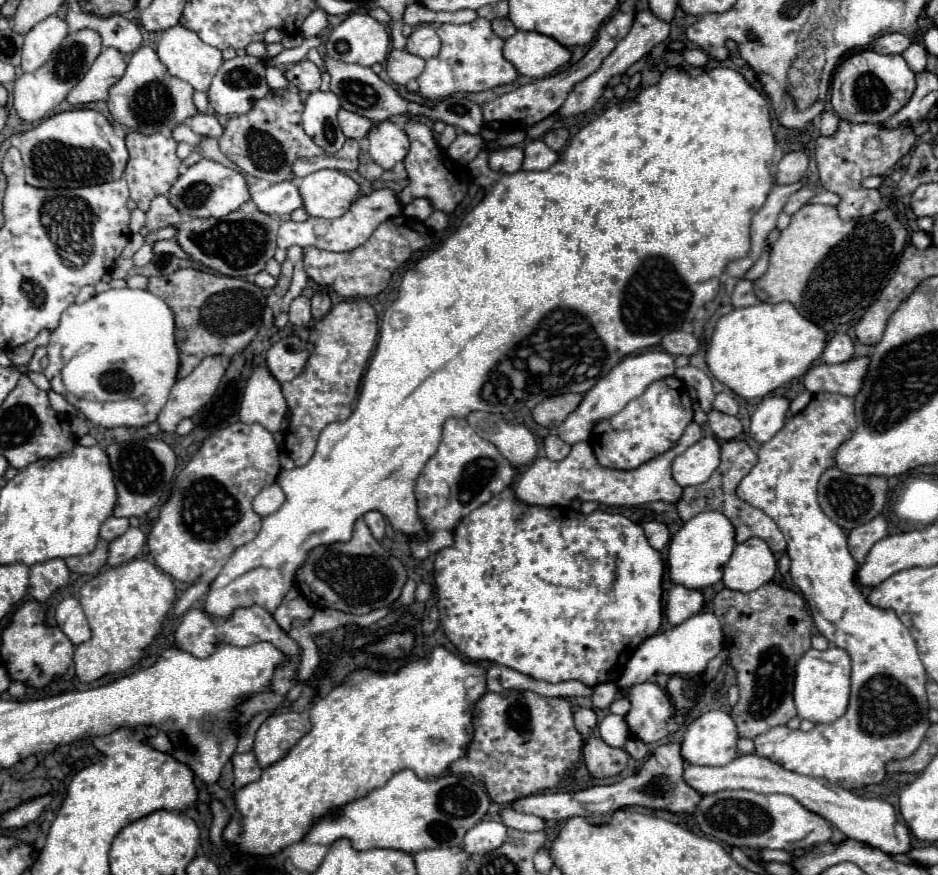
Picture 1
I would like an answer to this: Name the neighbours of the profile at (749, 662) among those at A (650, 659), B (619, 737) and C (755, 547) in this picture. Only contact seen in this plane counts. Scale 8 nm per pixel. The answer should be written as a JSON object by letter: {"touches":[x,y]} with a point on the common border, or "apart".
{"A":{"touches":[720,626]},"B":"apart","C":{"touches":[751,590]}}

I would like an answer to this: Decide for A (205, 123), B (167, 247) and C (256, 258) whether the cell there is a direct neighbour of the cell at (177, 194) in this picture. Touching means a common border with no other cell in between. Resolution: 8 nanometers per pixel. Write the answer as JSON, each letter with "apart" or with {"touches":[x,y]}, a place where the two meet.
{"A":"apart","B":"apart","C":{"touches":[213,217]}}

